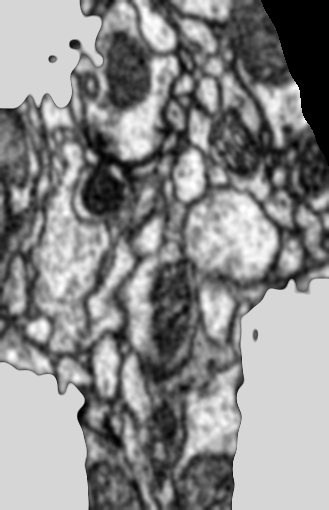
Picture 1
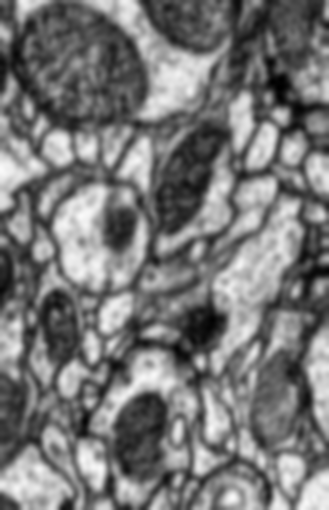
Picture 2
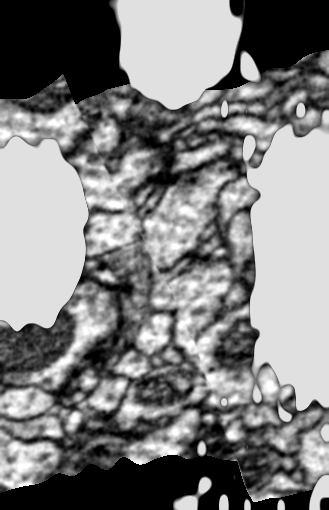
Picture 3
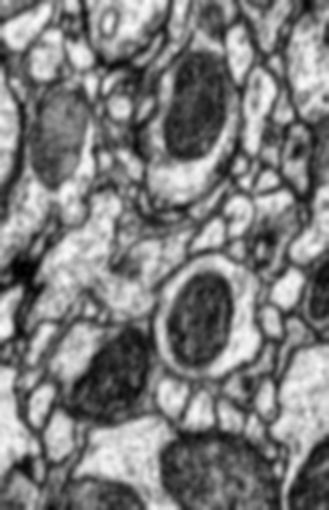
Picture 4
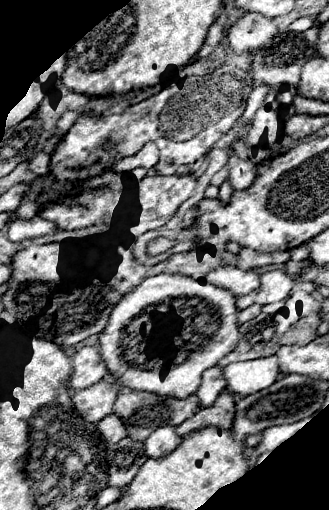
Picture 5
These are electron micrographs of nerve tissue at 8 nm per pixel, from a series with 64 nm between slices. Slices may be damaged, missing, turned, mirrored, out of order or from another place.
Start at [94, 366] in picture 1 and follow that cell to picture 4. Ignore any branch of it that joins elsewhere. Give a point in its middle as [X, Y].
[39, 402]

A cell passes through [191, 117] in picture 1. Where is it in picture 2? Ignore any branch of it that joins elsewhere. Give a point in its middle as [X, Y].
[93, 347]

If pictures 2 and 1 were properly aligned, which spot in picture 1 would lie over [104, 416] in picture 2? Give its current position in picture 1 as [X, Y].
[165, 74]

